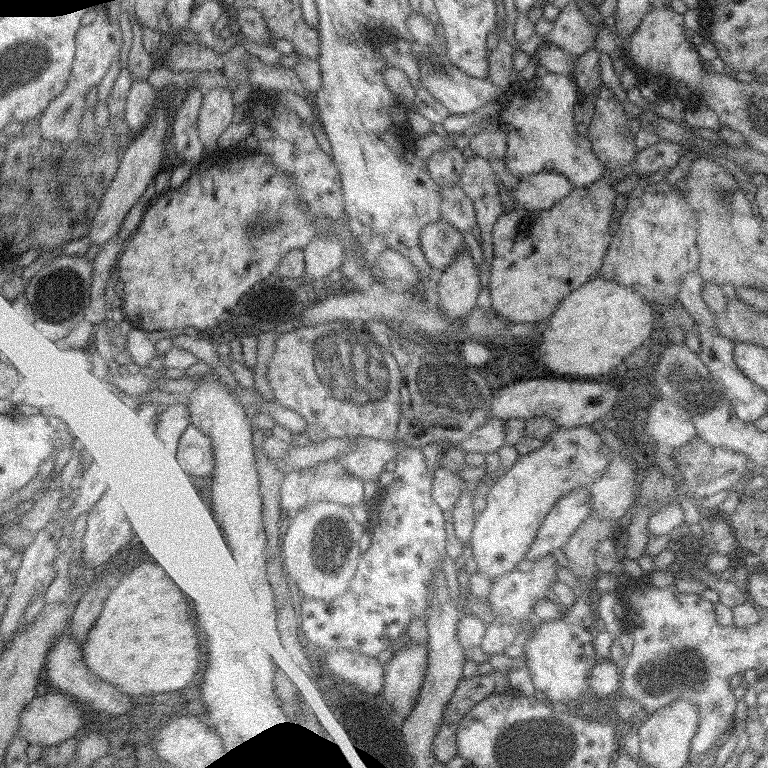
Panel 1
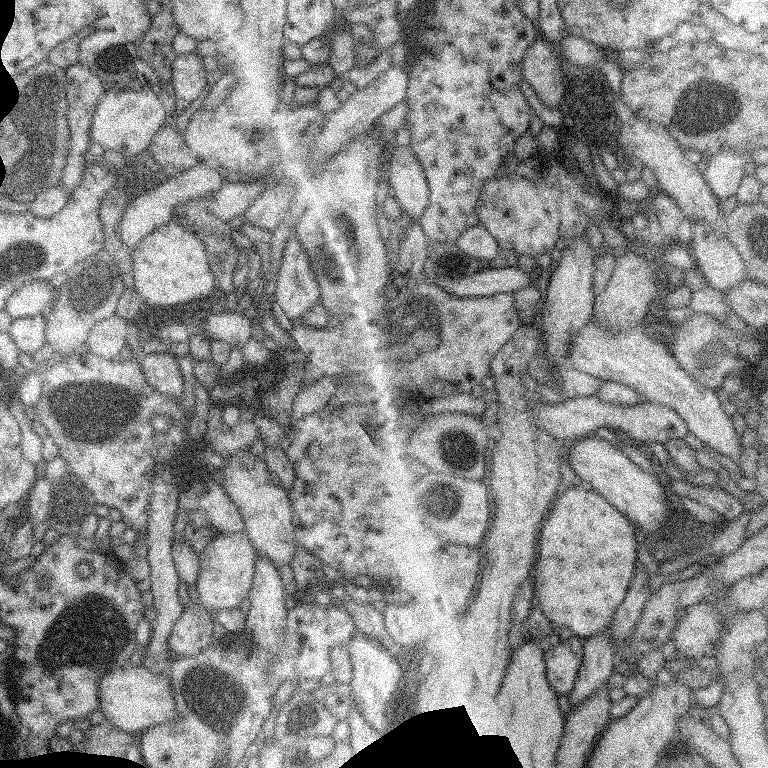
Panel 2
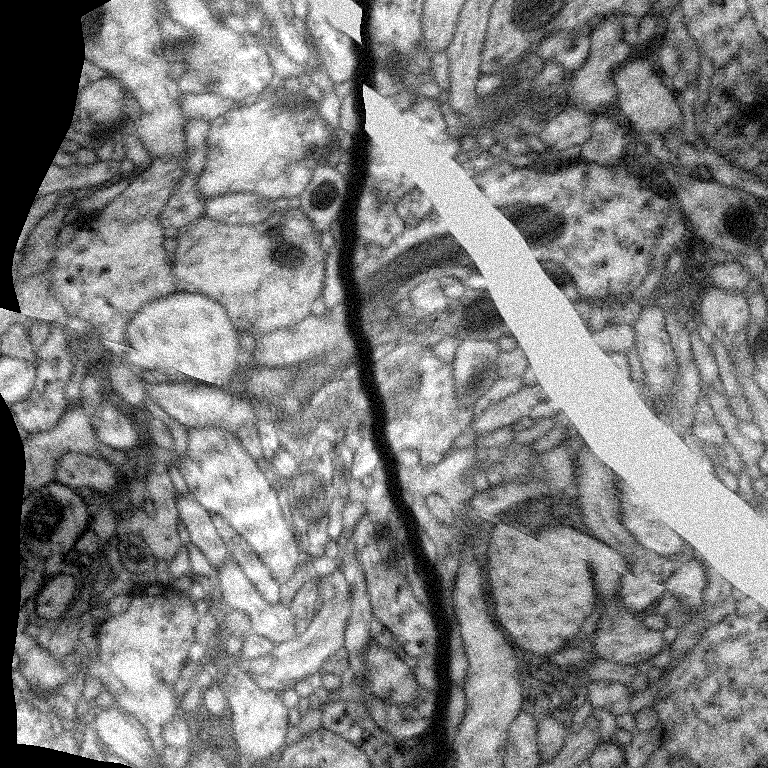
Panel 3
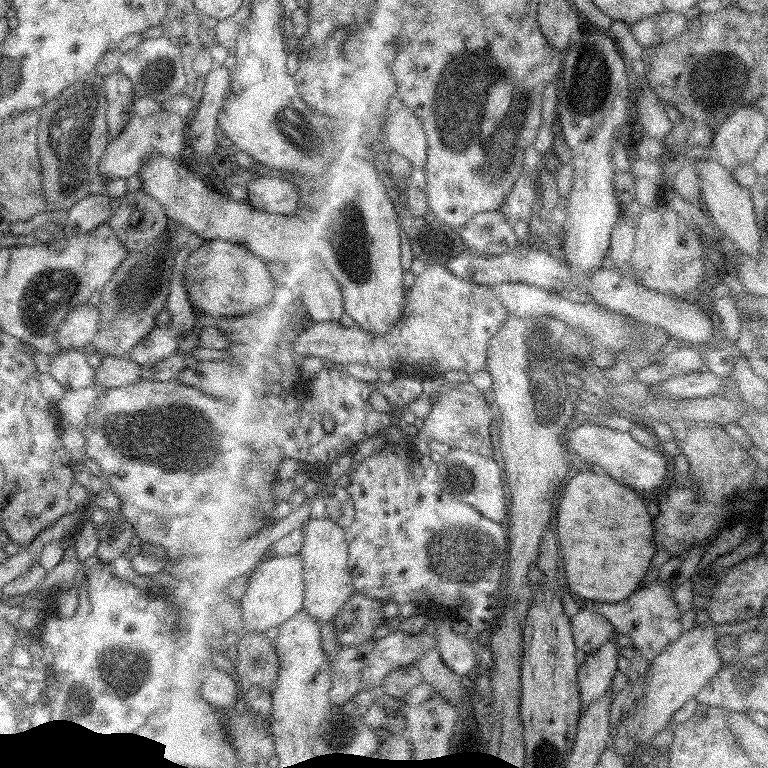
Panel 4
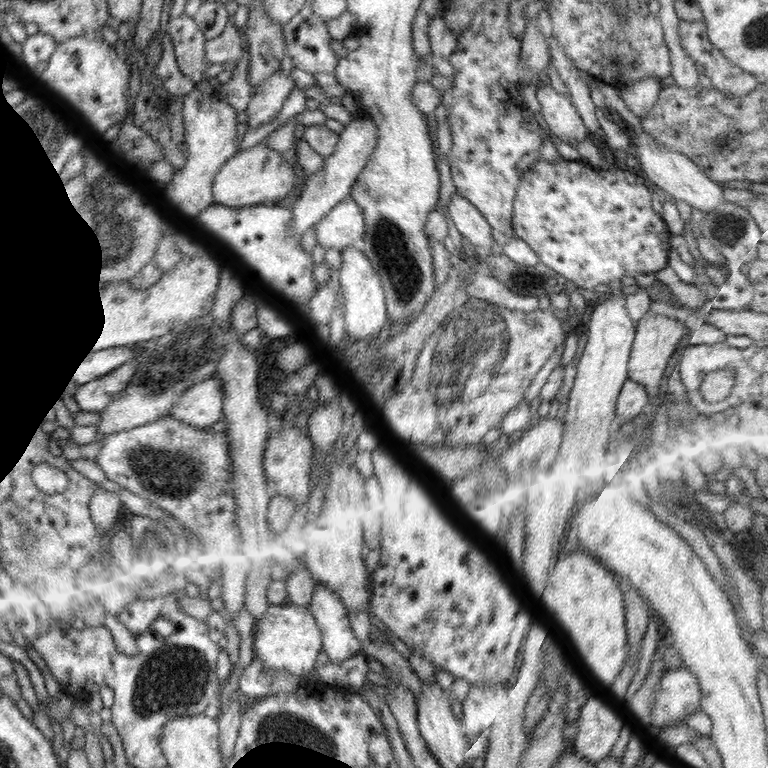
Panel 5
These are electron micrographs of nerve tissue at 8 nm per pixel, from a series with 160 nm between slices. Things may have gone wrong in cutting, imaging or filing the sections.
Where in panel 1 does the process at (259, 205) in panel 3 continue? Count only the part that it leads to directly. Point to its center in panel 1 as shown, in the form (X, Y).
(542, 190)

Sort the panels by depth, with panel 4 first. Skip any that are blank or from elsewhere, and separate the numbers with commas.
4, 2, 5, 1, 3

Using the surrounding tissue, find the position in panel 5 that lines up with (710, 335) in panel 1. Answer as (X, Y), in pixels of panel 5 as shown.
(142, 330)

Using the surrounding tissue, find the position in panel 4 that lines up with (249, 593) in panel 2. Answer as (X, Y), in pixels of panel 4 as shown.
(280, 627)

